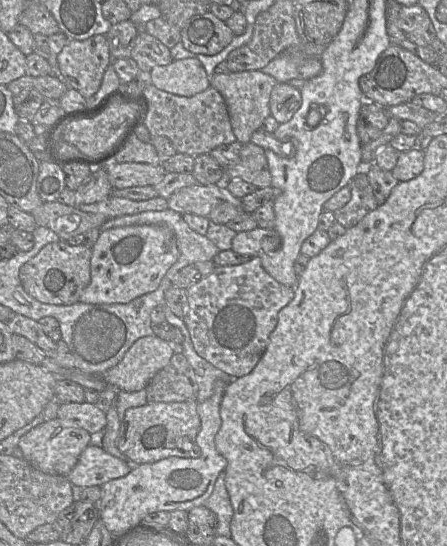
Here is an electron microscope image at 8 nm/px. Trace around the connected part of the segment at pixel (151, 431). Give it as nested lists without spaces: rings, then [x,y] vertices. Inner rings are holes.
[[[197,400],[183,402],[151,402],[143,406],[129,408],[121,421],[117,436],[117,447],[132,465],[157,462],[176,456],[198,458],[201,449],[196,443],[200,431],[200,417]]]

